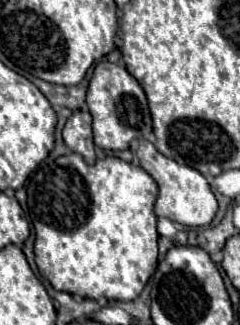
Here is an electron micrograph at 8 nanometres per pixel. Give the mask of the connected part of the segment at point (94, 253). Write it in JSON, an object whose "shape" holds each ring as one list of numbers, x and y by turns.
{"shape":[[70,152,56,160,46,160,30,176,26,192,28,212,36,232,36,266,54,290,94,300,138,298,138,294,154,274,158,262,158,232,154,214,158,186,146,170,112,156,106,156,104,160,98,160,90,166,80,154]]}

